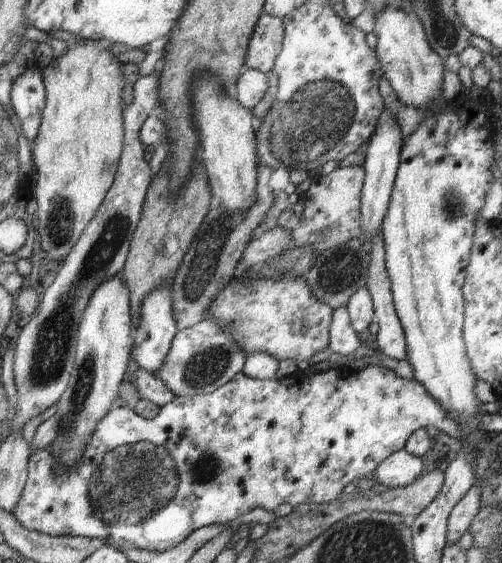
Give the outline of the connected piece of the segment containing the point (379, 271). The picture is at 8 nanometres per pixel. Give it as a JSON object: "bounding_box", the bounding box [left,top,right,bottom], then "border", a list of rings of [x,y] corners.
{"bounding_box":[365,234,406,361],"border":[[[381,234],[374,236],[372,240],[368,240],[367,244],[369,245],[369,252],[372,256],[372,261],[365,288],[370,292],[370,297],[372,298],[373,310],[375,314],[374,321],[376,322],[378,329],[378,333],[376,334],[376,346],[380,353],[384,354],[388,359],[398,361],[406,360],[405,335],[393,304],[390,278],[385,264],[384,242],[381,238]]]}

